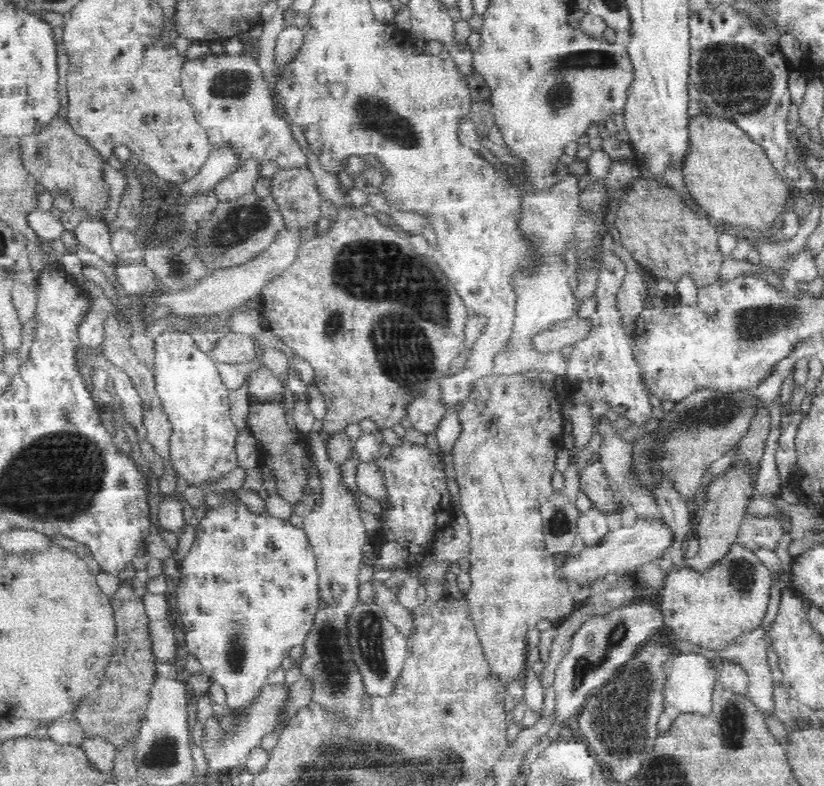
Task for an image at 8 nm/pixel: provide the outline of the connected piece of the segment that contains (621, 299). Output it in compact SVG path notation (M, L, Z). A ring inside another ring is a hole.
M628 272L615 294L615 306L621 320L619 323L629 337L632 336L633 328L636 326L638 313L645 307L647 290L648 286L642 274Z

